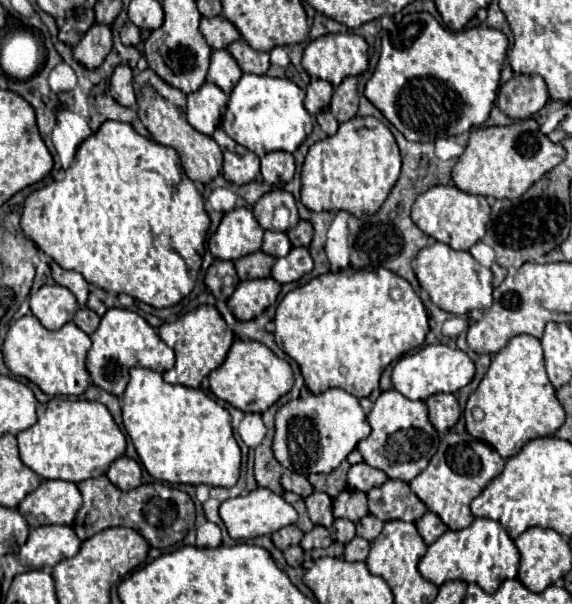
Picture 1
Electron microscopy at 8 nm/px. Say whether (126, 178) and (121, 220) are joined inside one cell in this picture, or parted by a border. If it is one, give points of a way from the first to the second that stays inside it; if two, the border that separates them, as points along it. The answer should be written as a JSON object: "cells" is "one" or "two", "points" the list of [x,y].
{"cells":"one","points":[[134,186],[121,204],[127,220]]}

